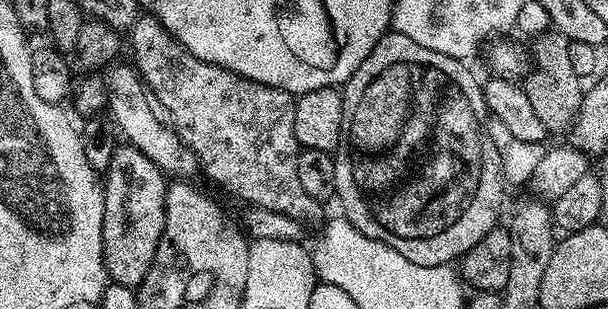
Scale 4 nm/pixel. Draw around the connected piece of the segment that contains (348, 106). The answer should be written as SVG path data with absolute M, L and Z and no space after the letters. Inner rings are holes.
M388 32L383 35L383 39L379 41L373 48L373 52L369 52L369 56L365 56L365 60L361 60L361 64L357 68L357 72L353 72L353 76L349 76L349 80L344 82L341 87L343 95L343 127L341 128L341 140L339 141L339 149L334 151L333 157L335 159L335 171L337 172L337 184L335 185L335 192L337 195L337 202L343 205L341 214L346 217L352 224L364 233L367 237L372 237L373 240L380 241L389 248L393 248L397 252L401 252L401 256L405 256L405 260L413 260L413 264L421 264L422 266L445 266L455 261L462 259L464 254L468 254L486 234L495 226L500 225L499 209L503 206L503 190L505 191L505 183L503 180L503 173L501 172L501 156L497 156L497 148L493 144L493 140L487 131L487 121L489 118L489 111L487 109L487 101L483 99L483 87L480 79L475 79L475 74L470 70L470 65L464 64L460 59L450 58L441 52L433 52L433 48L421 48L421 44L416 44L413 40L409 40L409 36L401 36L394 32Z

